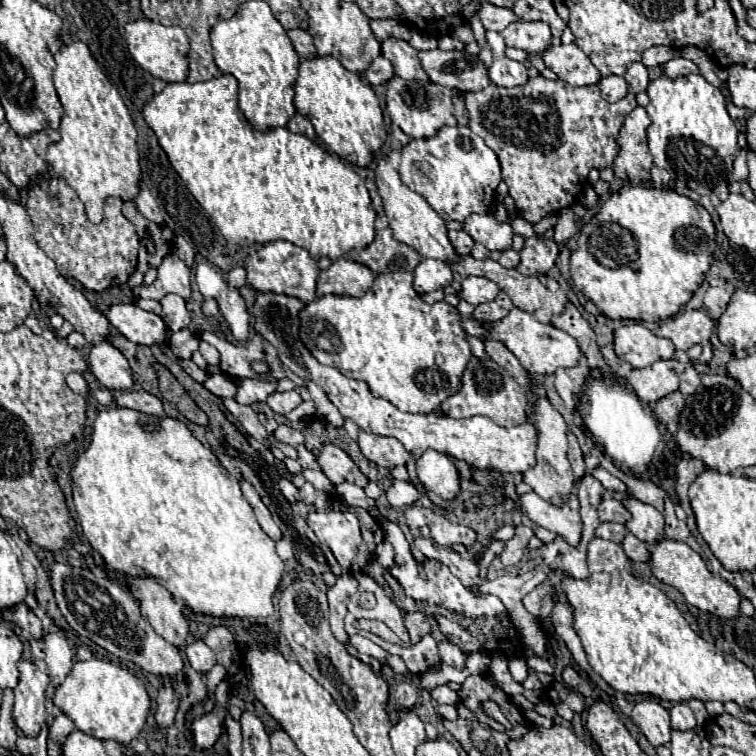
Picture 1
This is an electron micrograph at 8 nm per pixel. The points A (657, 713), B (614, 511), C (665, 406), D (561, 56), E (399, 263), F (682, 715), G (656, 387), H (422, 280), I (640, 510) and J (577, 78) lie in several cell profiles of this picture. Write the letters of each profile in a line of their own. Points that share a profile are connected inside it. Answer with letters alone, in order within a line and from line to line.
A
B
C
D J
E
F
G
H
I

